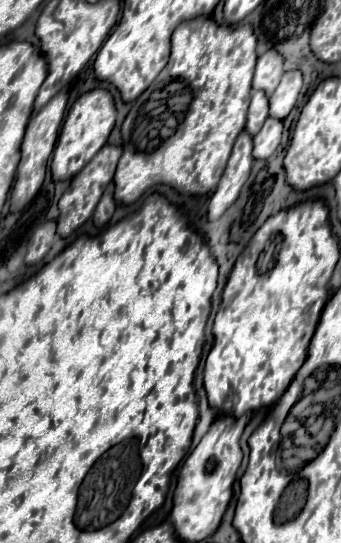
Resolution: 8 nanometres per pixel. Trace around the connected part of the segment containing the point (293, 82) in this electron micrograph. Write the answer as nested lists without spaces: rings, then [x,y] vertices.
[[[300,70],[286,72],[282,76],[282,82],[278,84],[276,92],[270,96],[270,116],[284,120],[290,114],[290,110],[296,106],[300,90],[302,90]]]

